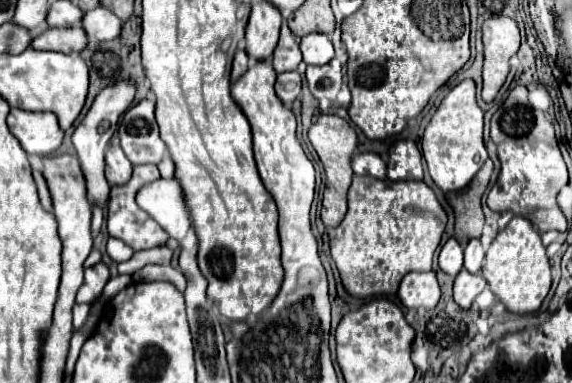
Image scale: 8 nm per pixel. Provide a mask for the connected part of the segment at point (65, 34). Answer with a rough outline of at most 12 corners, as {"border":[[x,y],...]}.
{"border":[[82,26],[46,28],[30,48],[62,54],[82,52]]}

